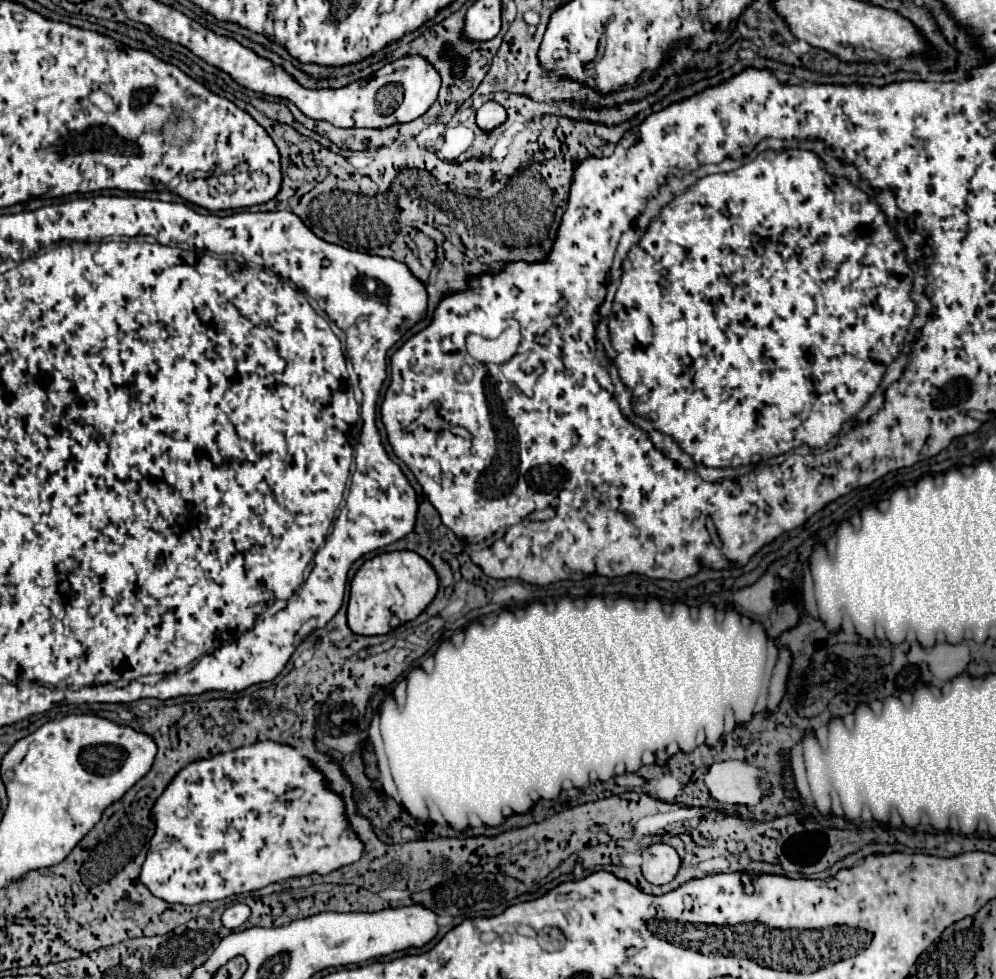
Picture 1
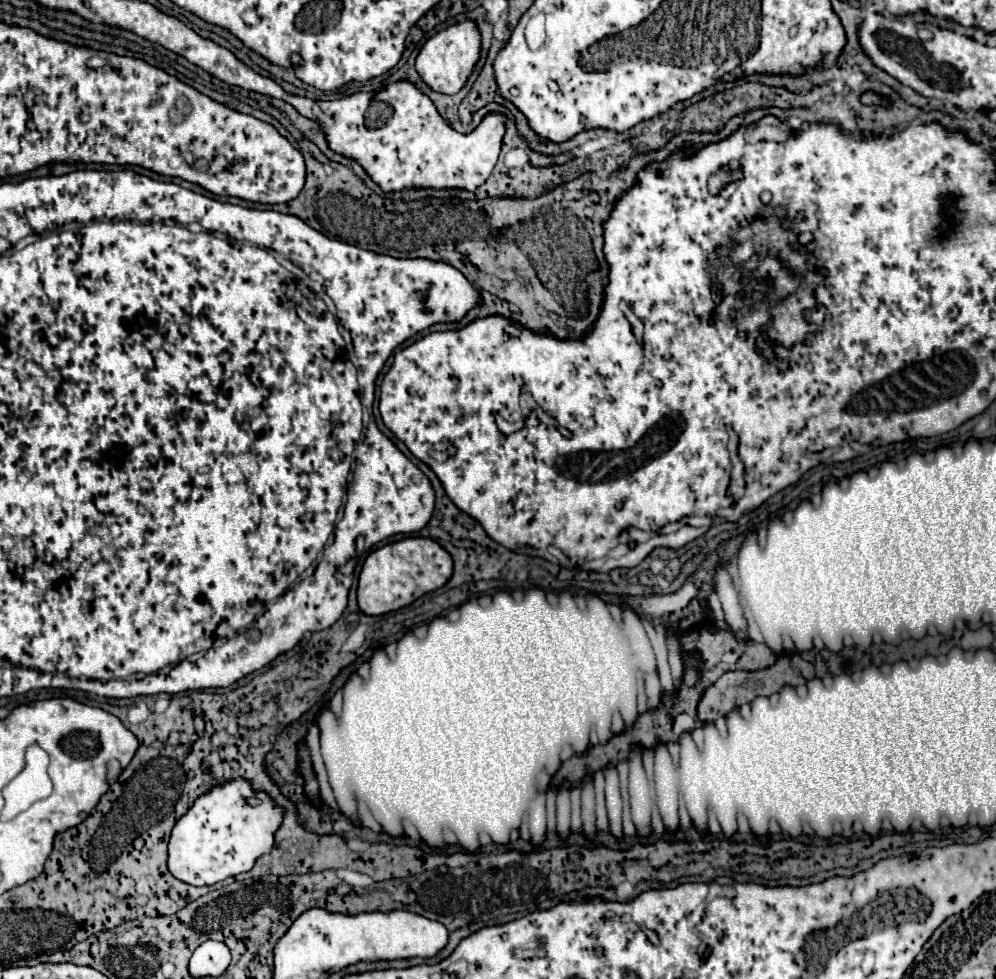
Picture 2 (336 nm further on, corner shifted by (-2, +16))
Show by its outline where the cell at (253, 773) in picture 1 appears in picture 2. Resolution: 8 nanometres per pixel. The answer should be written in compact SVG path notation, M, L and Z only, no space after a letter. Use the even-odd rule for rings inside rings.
M233 778L219 786L213 786L209 792L201 794L195 800L195 804L175 822L169 838L167 868L177 880L191 886L211 886L229 876L249 872L255 866L257 858L261 858L263 854L269 854L275 848L273 834L281 828L283 814L285 810L277 806L267 792L255 790L247 778Z

